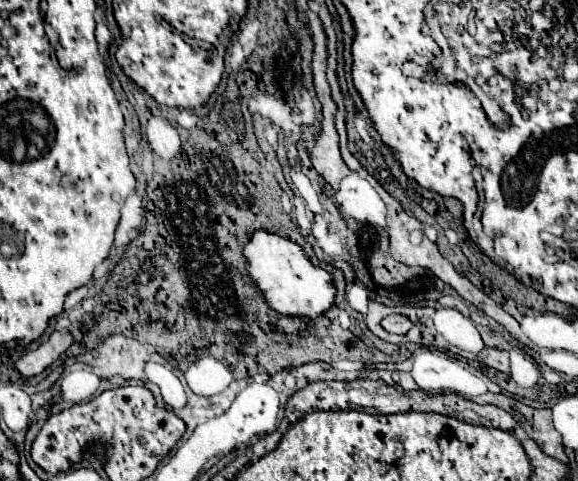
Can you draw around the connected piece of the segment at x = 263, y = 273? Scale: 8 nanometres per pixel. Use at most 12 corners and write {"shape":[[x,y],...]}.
{"shape":[[259,229],[243,253],[277,313],[315,319],[331,275],[297,243]]}

